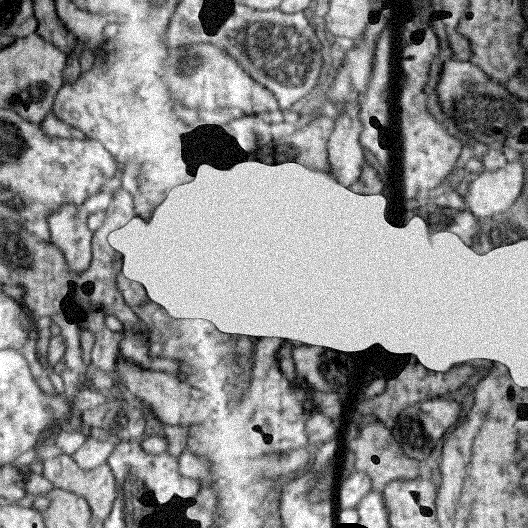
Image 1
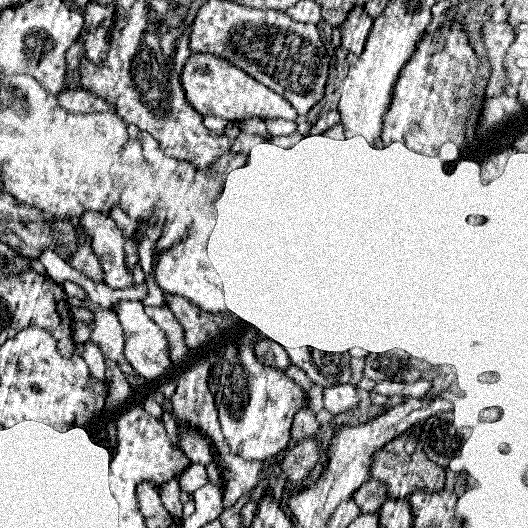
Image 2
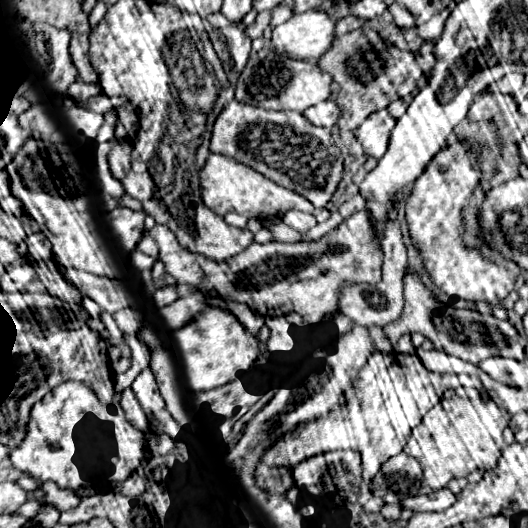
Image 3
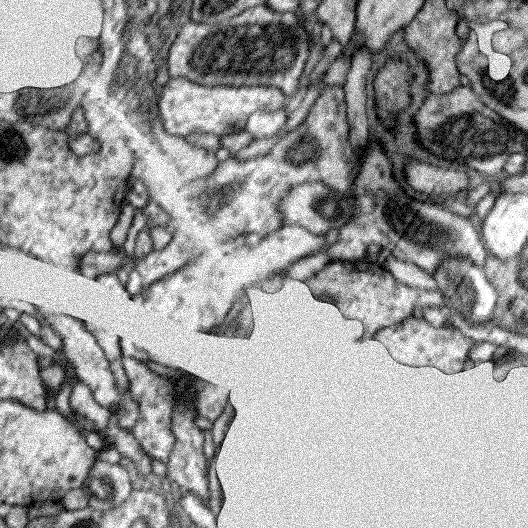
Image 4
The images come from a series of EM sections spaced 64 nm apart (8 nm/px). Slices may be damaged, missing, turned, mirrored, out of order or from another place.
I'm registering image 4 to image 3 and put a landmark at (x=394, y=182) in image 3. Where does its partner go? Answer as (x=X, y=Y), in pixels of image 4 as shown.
(x=361, y=64)

